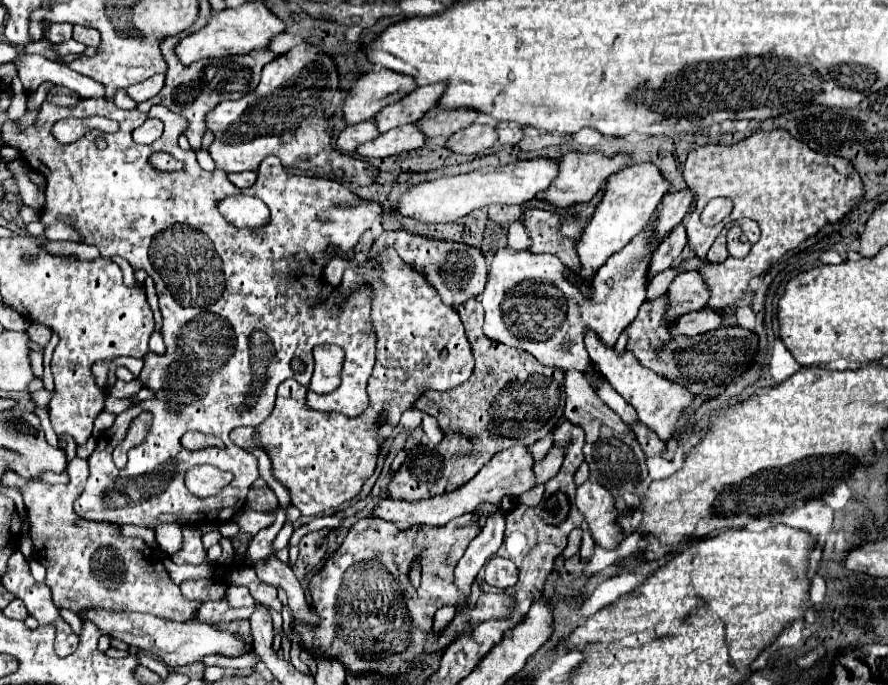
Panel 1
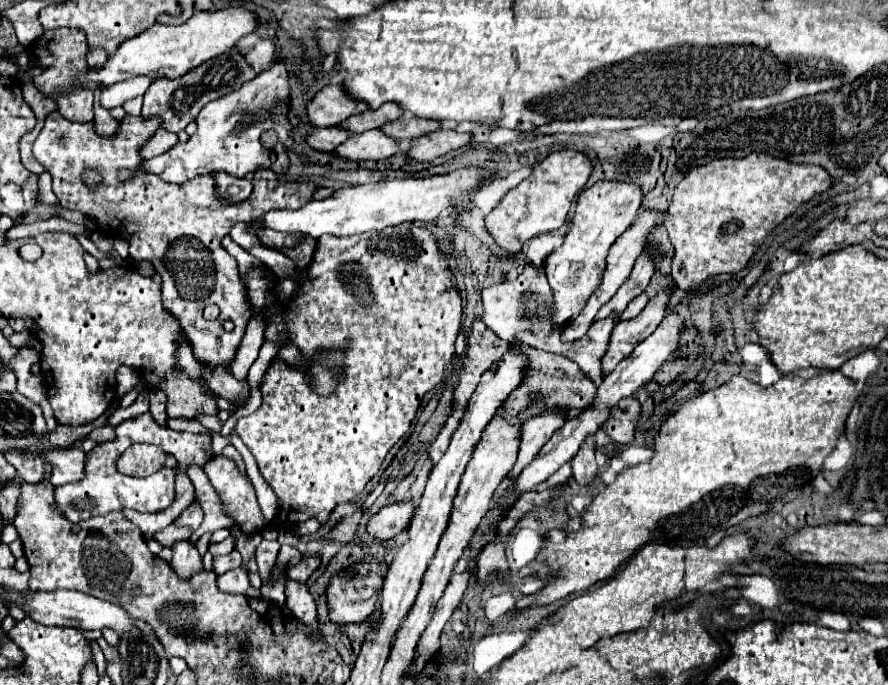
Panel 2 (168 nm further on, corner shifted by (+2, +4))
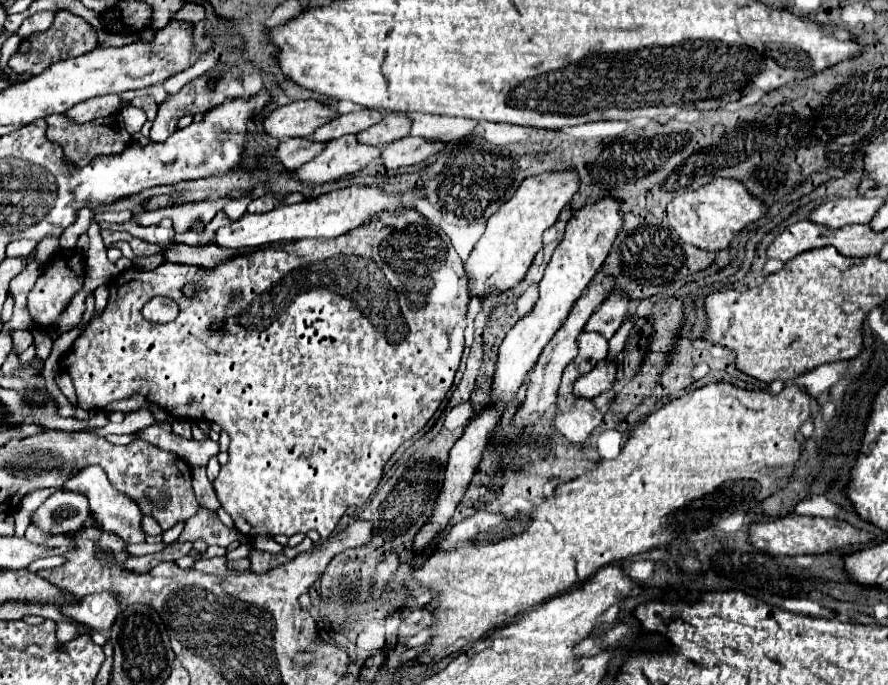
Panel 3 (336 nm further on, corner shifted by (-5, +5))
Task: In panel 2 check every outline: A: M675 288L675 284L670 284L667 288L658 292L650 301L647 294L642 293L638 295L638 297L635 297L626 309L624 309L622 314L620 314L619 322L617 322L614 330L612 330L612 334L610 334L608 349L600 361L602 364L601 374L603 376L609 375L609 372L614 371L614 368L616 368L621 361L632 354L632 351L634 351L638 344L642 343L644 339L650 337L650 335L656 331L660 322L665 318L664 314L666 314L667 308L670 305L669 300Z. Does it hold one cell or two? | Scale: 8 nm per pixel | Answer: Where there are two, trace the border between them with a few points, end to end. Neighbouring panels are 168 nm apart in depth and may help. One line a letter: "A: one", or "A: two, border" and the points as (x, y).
A: two, border (648, 299), (643, 309), (636, 316), (627, 320), (619, 320)

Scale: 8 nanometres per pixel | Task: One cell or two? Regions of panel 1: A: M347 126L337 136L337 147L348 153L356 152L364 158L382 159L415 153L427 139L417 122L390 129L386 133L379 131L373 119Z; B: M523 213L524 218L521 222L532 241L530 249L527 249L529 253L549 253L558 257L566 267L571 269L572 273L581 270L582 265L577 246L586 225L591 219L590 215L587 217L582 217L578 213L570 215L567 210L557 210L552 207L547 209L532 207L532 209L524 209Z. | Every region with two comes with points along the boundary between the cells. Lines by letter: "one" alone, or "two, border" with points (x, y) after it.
A: two, border (381, 134), (362, 143), (356, 151)
B: one

